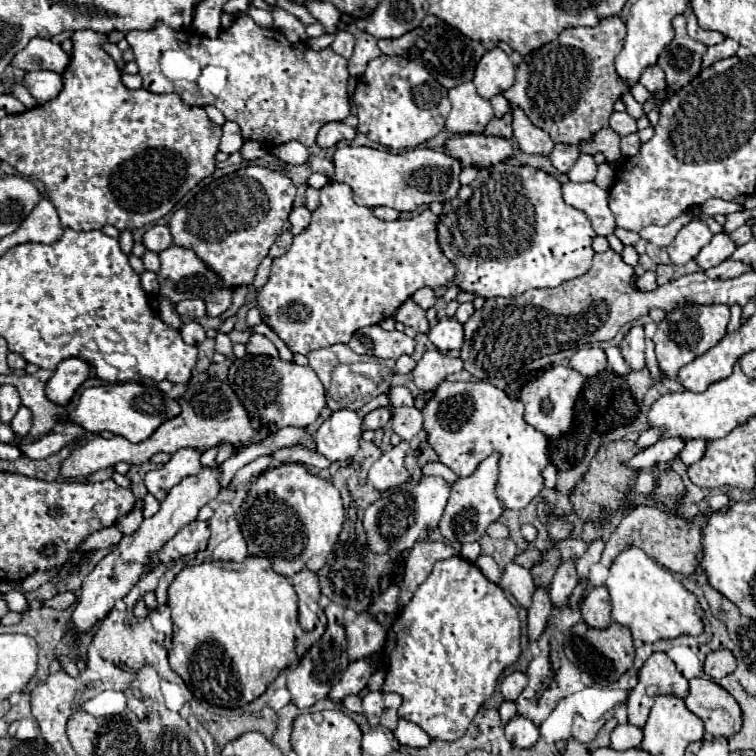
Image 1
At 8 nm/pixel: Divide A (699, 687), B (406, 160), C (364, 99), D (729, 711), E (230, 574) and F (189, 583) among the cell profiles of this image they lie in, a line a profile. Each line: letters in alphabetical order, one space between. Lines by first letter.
A D
B
C
E F

